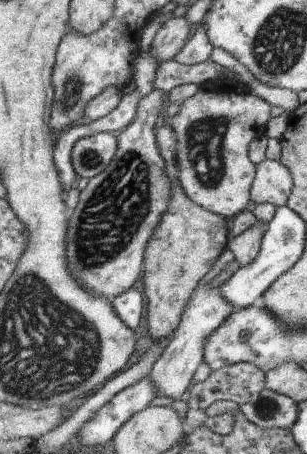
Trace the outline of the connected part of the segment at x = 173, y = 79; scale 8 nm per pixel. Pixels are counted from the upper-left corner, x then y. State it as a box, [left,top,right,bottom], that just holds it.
[153,59,244,94]

